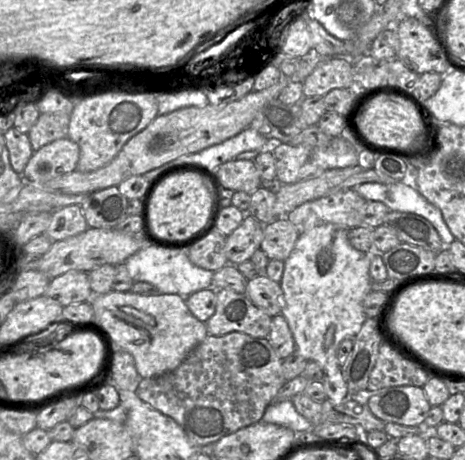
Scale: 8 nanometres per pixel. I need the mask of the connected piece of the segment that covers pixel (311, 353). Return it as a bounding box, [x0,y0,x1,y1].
[280,223,371,404]

